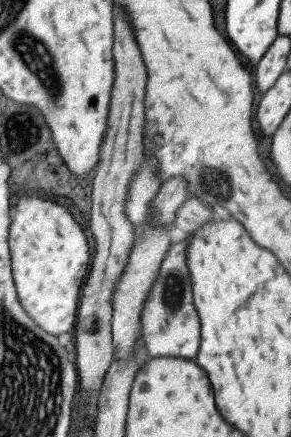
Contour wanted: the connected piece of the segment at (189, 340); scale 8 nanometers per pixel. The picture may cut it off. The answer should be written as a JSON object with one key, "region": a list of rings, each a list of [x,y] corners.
{"region":[[[188,237],[175,244],[171,243],[163,261],[159,264],[159,272],[151,284],[151,290],[143,300],[142,338],[150,358],[165,356],[193,360],[199,348],[199,318],[193,306],[191,280],[187,263],[184,262],[187,241]]]}

